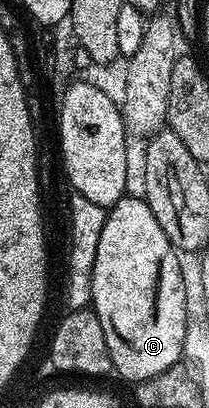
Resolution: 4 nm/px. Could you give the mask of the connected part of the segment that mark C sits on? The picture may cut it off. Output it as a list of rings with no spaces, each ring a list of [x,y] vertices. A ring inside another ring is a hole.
[[[124,194],[107,209],[105,226],[101,226],[101,238],[97,241],[97,258],[91,275],[90,307],[105,330],[105,346],[109,346],[112,369],[131,382],[152,380],[183,360],[186,330],[186,296],[182,284],[184,269],[179,268],[180,253],[161,230],[153,210],[149,210],[142,195]]]

